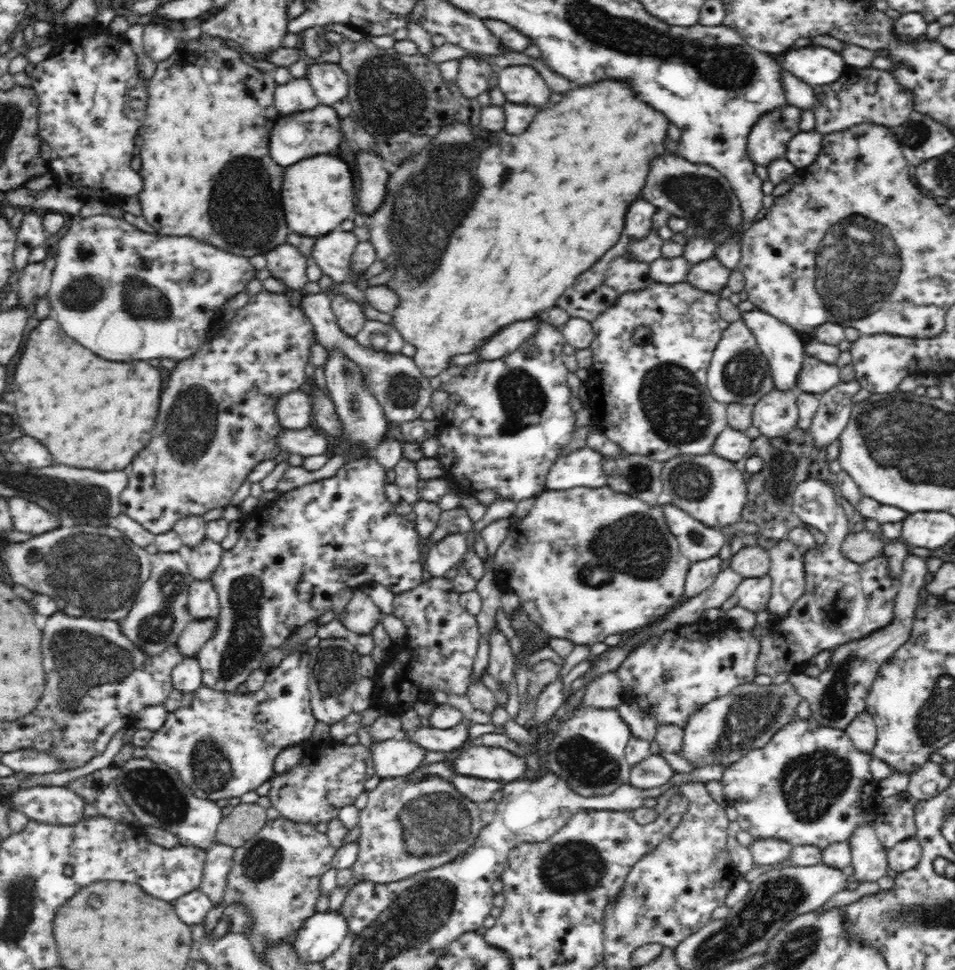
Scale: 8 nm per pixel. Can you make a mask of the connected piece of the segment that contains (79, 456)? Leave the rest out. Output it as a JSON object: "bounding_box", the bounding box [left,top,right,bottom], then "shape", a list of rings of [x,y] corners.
{"bounding_box":[10,317,162,472],"shape":[[[47,317],[38,328],[30,331],[22,358],[16,366],[10,390],[16,396],[16,412],[20,416],[20,428],[24,434],[40,440],[56,464],[92,468],[100,472],[128,469],[132,458],[152,438],[152,428],[158,416],[158,404],[162,394],[162,376],[148,362],[108,362],[98,358],[76,340],[64,336],[56,319]]]}

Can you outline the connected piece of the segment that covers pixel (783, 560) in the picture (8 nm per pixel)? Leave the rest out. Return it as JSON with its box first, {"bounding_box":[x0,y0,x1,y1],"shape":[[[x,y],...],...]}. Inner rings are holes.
{"bounding_box":[768,538,805,615],"shape":[[[789,538],[774,543],[769,551],[771,566],[771,598],[768,602],[769,612],[777,615],[788,615],[792,605],[805,592],[805,569],[803,555],[796,544]]]}

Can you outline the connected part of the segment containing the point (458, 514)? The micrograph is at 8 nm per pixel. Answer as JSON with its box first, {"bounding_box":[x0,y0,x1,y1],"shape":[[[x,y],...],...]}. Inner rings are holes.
{"bounding_box":[419,506,475,564],"shape":[[[458,506],[452,510],[442,511],[440,520],[438,520],[438,526],[436,526],[430,536],[427,536],[427,539],[423,542],[424,546],[419,548],[423,564],[432,543],[438,542],[438,540],[444,538],[444,536],[452,533],[465,533],[470,535],[474,524],[475,522],[470,519],[466,509],[462,507]]]}

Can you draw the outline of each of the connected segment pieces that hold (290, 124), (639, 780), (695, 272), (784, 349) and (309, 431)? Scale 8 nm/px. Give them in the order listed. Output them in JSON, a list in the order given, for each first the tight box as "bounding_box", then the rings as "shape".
[{"bounding_box":[268,105,344,168],"shape":[[[319,105],[312,110],[298,112],[276,120],[268,138],[270,140],[269,152],[272,154],[272,160],[284,168],[284,166],[292,166],[296,162],[304,160],[306,156],[330,154],[330,152],[338,150],[342,138],[344,137],[336,110]]]},{"bounding_box":[628,754,674,789],"shape":[[[650,754],[640,764],[630,767],[628,783],[639,789],[658,788],[666,784],[674,772],[662,755]]]},{"bounding_box":[685,256,730,295],"shape":[[[712,256],[704,262],[691,265],[685,281],[690,282],[692,286],[696,286],[700,290],[719,295],[729,282],[730,271],[728,267],[721,265],[716,256]]]},{"bounding_box":[740,308,805,390],"shape":[[[759,308],[740,314],[740,320],[744,321],[744,325],[752,331],[754,337],[758,341],[760,351],[769,362],[771,375],[775,387],[779,390],[797,390],[796,378],[802,370],[802,364],[805,360],[805,343],[802,342],[800,336],[796,334],[797,330],[780,322],[771,314],[766,314]]]},{"bounding_box":[276,426,330,457],"shape":[[[308,426],[304,430],[282,428],[276,441],[278,441],[281,451],[300,454],[302,457],[326,455],[328,446],[330,446],[327,435],[320,432],[315,426]]]}]

